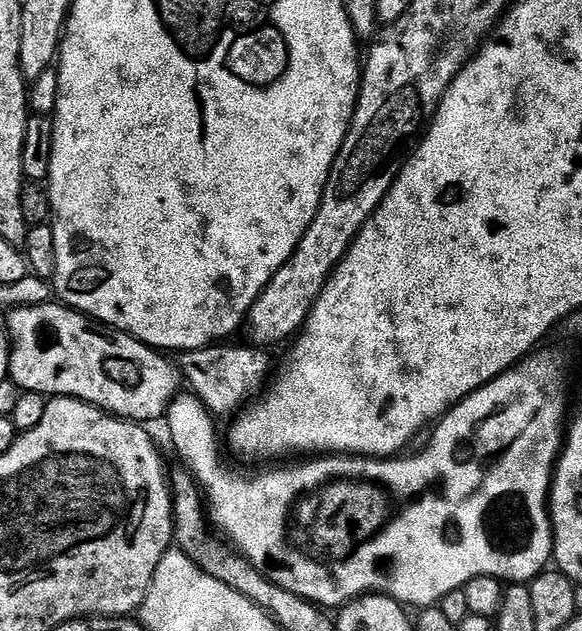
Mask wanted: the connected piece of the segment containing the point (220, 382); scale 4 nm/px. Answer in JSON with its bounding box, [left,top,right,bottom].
[176,342,270,418]

